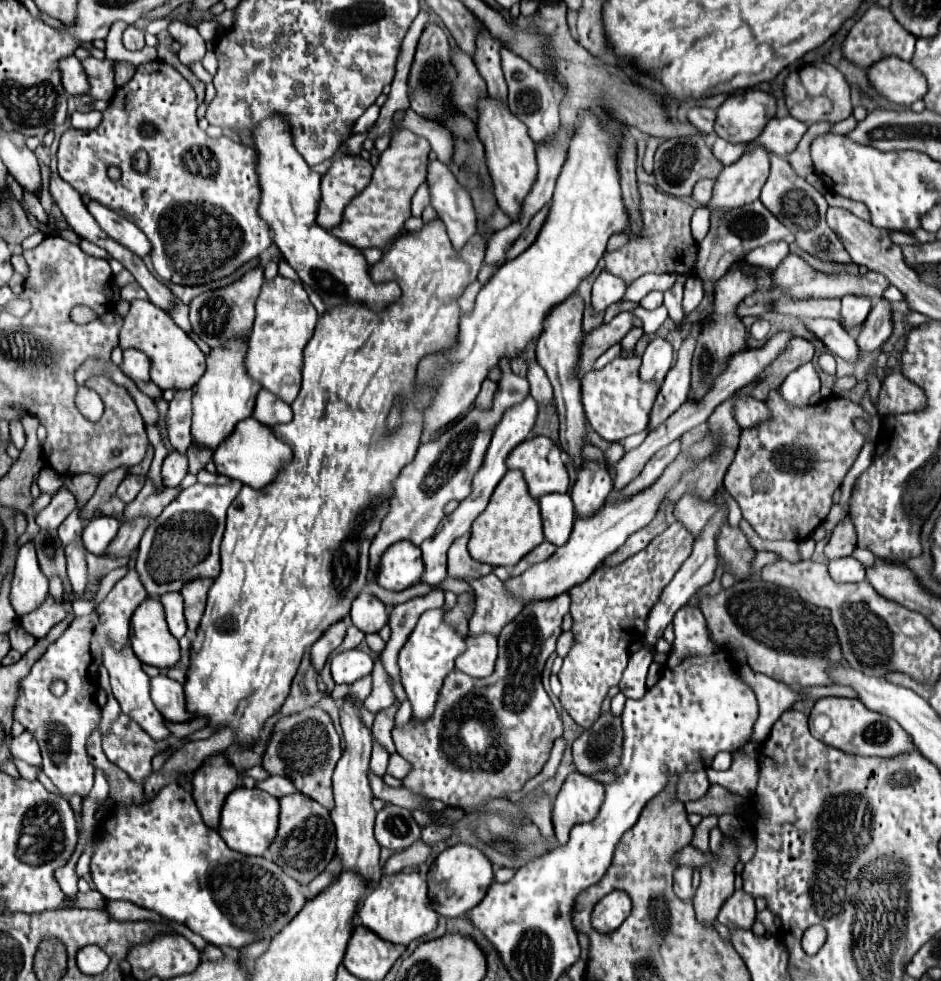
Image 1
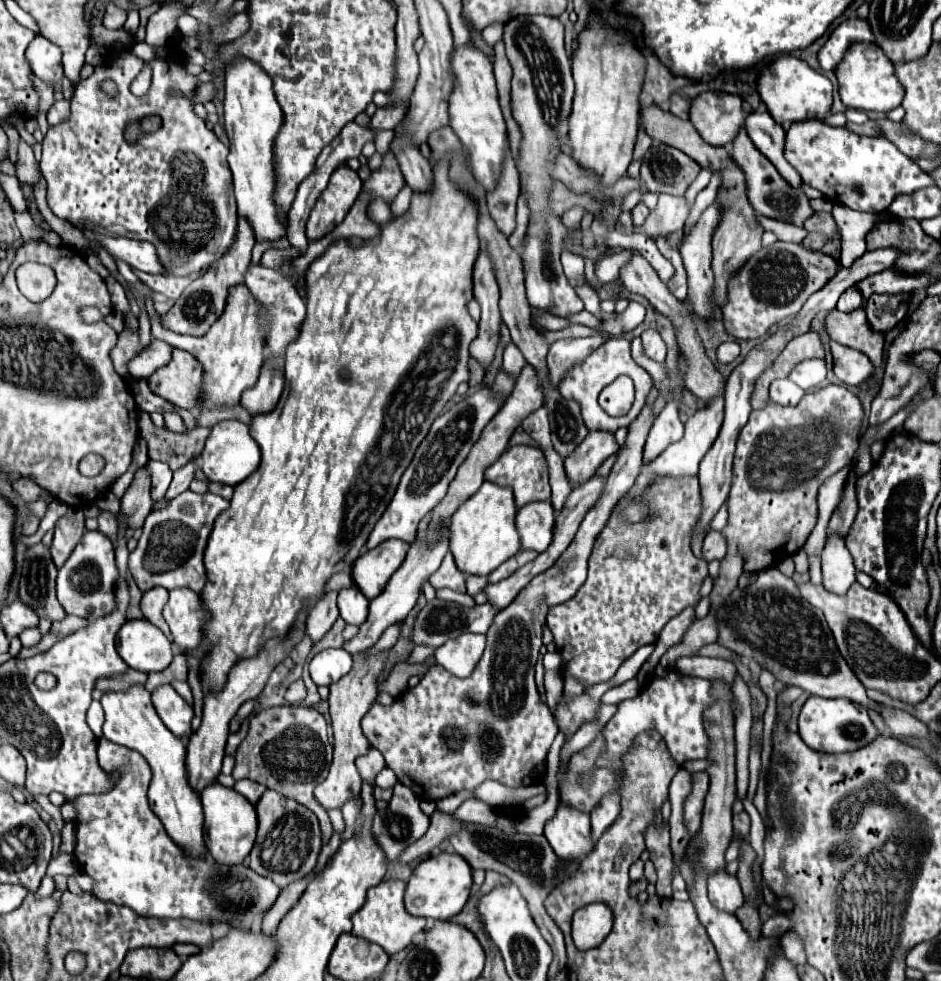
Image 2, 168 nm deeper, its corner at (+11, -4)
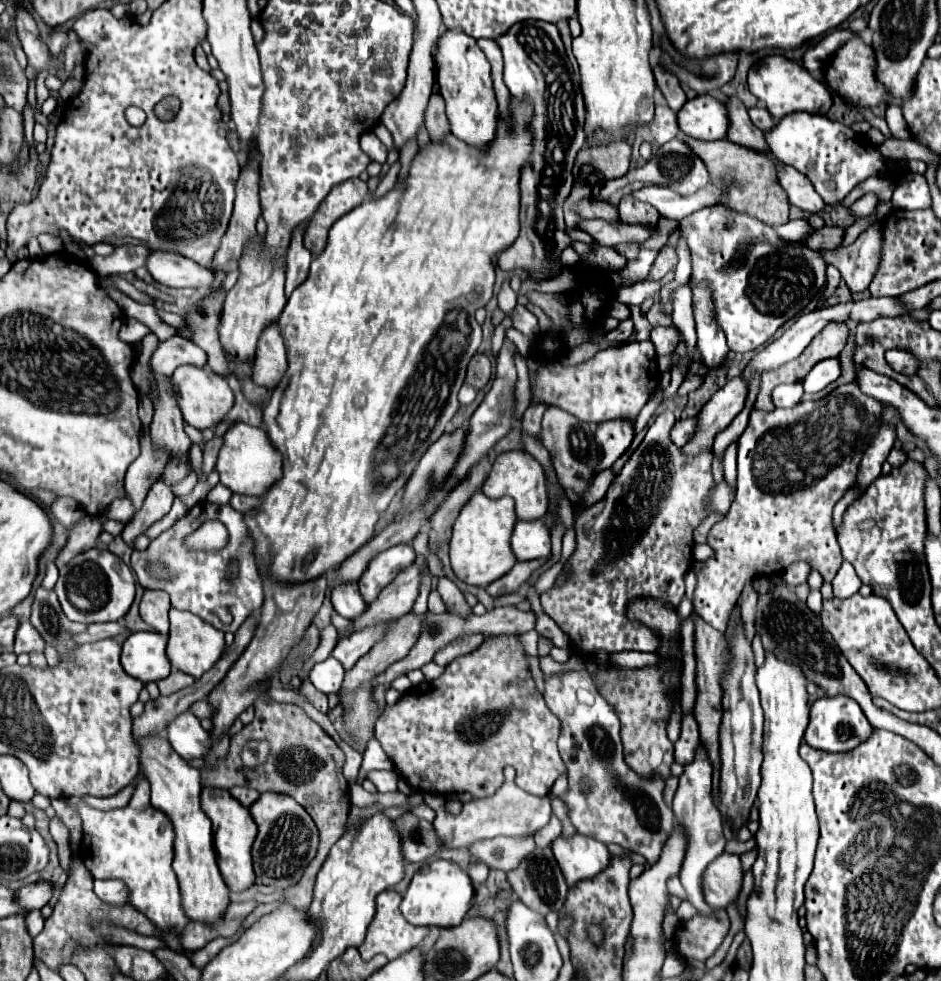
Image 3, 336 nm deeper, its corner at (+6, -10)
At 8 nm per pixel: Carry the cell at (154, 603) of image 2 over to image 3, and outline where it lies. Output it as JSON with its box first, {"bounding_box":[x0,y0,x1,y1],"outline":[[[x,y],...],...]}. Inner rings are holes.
{"bounding_box":[141,590,169,636],"outline":[[[145,590],[141,600],[141,618],[163,636],[169,634],[169,608],[169,594],[165,594],[163,590]]]}

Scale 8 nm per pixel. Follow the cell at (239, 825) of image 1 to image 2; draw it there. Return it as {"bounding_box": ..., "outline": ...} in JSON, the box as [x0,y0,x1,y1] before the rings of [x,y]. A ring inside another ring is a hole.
{"bounding_box":[200,782,256,866],"outline":[[[218,782],[206,786],[200,794],[202,806],[204,806],[204,840],[208,846],[208,852],[212,854],[212,858],[218,864],[226,864],[226,866],[234,866],[234,864],[242,864],[244,858],[250,854],[254,838],[256,838],[256,810],[254,806],[244,800],[244,796],[240,796],[236,790],[226,788]]]}

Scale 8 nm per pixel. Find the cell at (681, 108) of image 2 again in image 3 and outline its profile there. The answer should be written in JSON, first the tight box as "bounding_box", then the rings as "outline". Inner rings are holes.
{"bounding_box":[653,66,687,112],"outline":[[[655,66],[653,72],[655,72],[657,86],[661,88],[661,92],[663,92],[669,108],[671,108],[673,112],[679,112],[679,110],[683,108],[683,104],[687,102],[687,96],[685,96],[685,92],[683,92],[683,88],[679,86],[679,80],[677,80],[673,74],[669,74],[669,72],[665,72],[663,68],[659,68],[659,66]]]}

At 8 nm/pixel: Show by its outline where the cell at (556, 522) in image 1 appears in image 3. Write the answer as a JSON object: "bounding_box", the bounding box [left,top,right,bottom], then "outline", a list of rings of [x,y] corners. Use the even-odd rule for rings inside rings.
{"bounding_box":[511,518,551,560],"outline":[[[543,518],[519,520],[511,538],[511,548],[517,560],[535,560],[551,554],[551,534]]]}

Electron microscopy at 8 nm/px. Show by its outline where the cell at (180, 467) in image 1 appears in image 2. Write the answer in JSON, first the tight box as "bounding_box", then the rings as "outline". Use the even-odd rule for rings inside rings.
{"bounding_box":[148,460,172,502],"outline":[[[150,460],[148,466],[150,466],[150,478],[152,478],[152,500],[158,502],[166,496],[166,490],[172,480],[172,470],[168,464],[156,462],[156,460]]]}

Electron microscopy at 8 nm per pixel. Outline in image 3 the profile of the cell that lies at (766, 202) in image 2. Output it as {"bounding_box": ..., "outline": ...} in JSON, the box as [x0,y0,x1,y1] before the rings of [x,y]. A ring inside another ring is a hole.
{"bounding_box":[727,98,769,154],"outline":[[[727,98],[727,108],[729,108],[729,120],[731,120],[727,140],[739,146],[745,146],[753,152],[769,154],[769,146],[765,146],[765,136],[749,120],[747,108],[737,98]]]}

